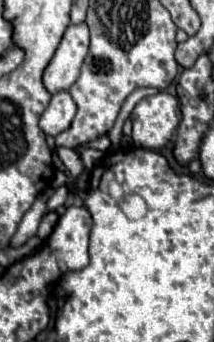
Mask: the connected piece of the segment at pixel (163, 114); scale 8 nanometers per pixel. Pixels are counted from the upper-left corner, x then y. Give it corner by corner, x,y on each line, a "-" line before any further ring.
159,91
135,105
131,121
131,139
135,145
145,149
161,149
173,139
179,125
179,101
167,91

